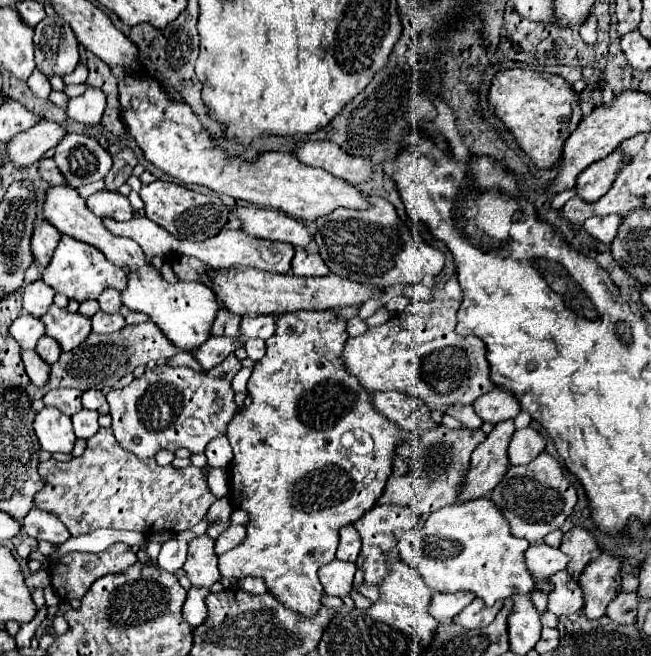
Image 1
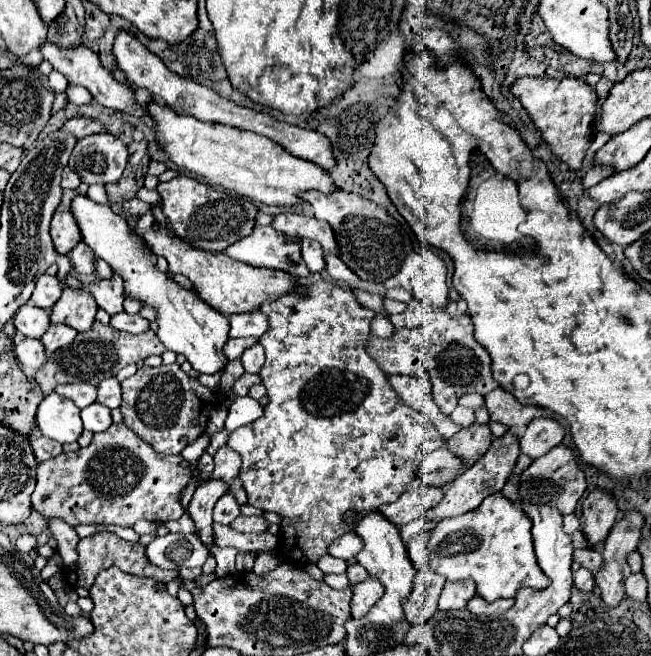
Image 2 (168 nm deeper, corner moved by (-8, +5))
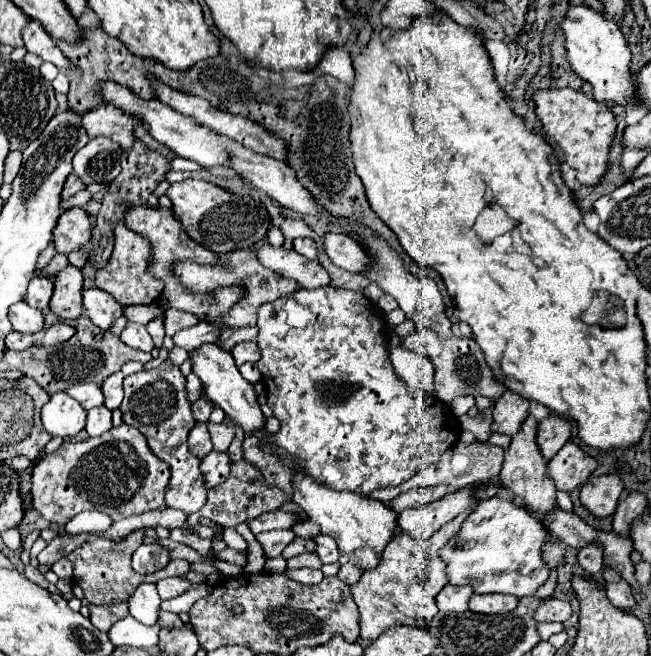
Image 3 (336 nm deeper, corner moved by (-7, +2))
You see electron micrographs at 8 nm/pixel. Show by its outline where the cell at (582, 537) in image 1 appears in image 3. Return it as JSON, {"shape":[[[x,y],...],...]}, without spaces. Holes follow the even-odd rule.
{"shape":[[[600,476],[600,478],[592,478],[582,486],[580,502],[594,518],[602,520],[614,514],[622,492],[624,492],[624,484],[620,478]]]}

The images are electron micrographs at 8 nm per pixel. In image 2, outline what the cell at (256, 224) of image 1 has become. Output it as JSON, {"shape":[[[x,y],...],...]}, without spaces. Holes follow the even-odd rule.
{"shape":[[[281,213],[273,219],[273,227],[279,233],[291,235],[291,237],[309,237],[321,243],[323,251],[337,251],[337,239],[333,237],[333,229],[325,225],[325,221],[297,215],[297,213]]]}

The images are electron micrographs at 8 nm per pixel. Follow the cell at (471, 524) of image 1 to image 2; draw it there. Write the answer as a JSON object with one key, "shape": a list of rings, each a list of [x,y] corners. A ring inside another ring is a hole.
{"shape":[[[503,493],[489,495],[479,509],[437,523],[429,539],[429,553],[431,569],[435,573],[443,575],[447,581],[471,577],[477,585],[477,593],[487,601],[515,597],[523,587],[541,591],[549,585],[549,579],[539,569],[533,553],[531,521],[523,509]]]}

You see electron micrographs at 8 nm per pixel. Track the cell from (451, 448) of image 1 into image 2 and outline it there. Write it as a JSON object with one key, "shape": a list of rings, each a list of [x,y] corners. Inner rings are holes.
{"shape":[[[473,423],[469,427],[463,427],[459,433],[455,433],[447,443],[455,455],[459,455],[467,465],[471,465],[483,457],[491,441],[493,441],[493,435],[489,431],[489,425]]]}

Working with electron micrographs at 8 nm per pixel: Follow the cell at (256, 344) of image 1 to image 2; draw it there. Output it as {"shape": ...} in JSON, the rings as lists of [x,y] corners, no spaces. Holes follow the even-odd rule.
{"shape":[[[257,343],[253,347],[249,347],[243,357],[241,357],[241,363],[243,363],[243,369],[247,373],[259,373],[261,371],[261,365],[265,361],[265,353],[263,353],[263,347]]]}

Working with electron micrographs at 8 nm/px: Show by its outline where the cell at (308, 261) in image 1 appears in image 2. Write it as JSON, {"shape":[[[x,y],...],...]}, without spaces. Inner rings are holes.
{"shape":[[[301,239],[301,255],[307,263],[307,267],[313,273],[319,273],[325,269],[325,257],[323,257],[323,249],[317,241],[313,239]]]}

